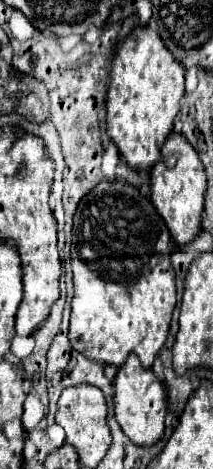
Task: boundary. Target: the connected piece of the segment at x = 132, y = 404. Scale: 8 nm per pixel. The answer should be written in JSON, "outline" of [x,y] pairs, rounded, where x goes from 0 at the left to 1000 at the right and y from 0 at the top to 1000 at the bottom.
{"outline":[[[606,755],[587,780],[559,780],[540,802],[540,891],[568,917],[606,930],[615,942],[653,951],[709,951],[765,930],[775,887],[784,887],[784,840],[756,810],[718,797],[709,785],[671,785],[643,755]]]}

